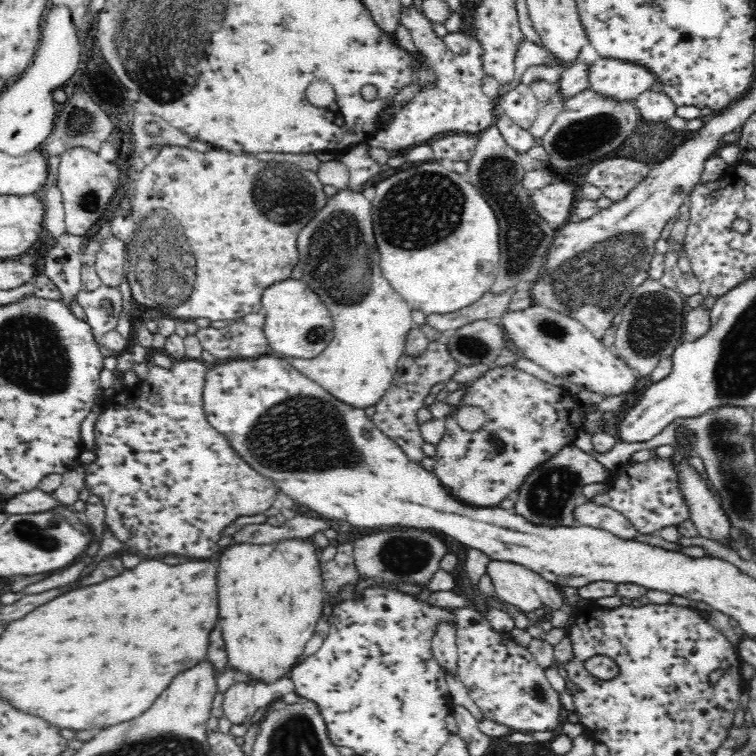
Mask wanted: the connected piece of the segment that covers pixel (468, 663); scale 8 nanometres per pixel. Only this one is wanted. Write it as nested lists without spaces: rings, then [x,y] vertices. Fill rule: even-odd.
[[[473,608],[451,610],[456,613],[459,628],[457,630],[458,674],[457,677],[468,689],[472,700],[484,712],[487,720],[503,724],[519,734],[529,732],[554,732],[563,722],[565,710],[556,690],[544,675],[544,668],[538,664],[534,655],[518,645],[507,633],[495,629],[483,614]]]

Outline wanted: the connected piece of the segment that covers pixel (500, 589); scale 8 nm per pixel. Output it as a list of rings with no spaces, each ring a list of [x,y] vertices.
[[[491,560],[487,575],[491,578],[496,593],[521,610],[558,610],[565,603],[554,583],[514,562]]]

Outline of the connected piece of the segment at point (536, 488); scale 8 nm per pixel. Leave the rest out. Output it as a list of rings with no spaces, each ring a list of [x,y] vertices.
[[[573,444],[566,446],[552,460],[544,462],[540,468],[526,476],[525,482],[514,495],[516,514],[537,526],[573,526],[576,524],[573,511],[587,501],[583,496],[584,486],[607,481],[609,472],[591,454]]]

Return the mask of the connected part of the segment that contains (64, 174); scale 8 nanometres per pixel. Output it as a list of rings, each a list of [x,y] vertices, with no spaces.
[[[77,146],[64,150],[58,168],[58,187],[62,190],[66,211],[66,234],[75,234],[87,240],[92,226],[108,210],[116,190],[120,188],[122,170],[118,164],[107,162],[100,154],[86,147]]]

